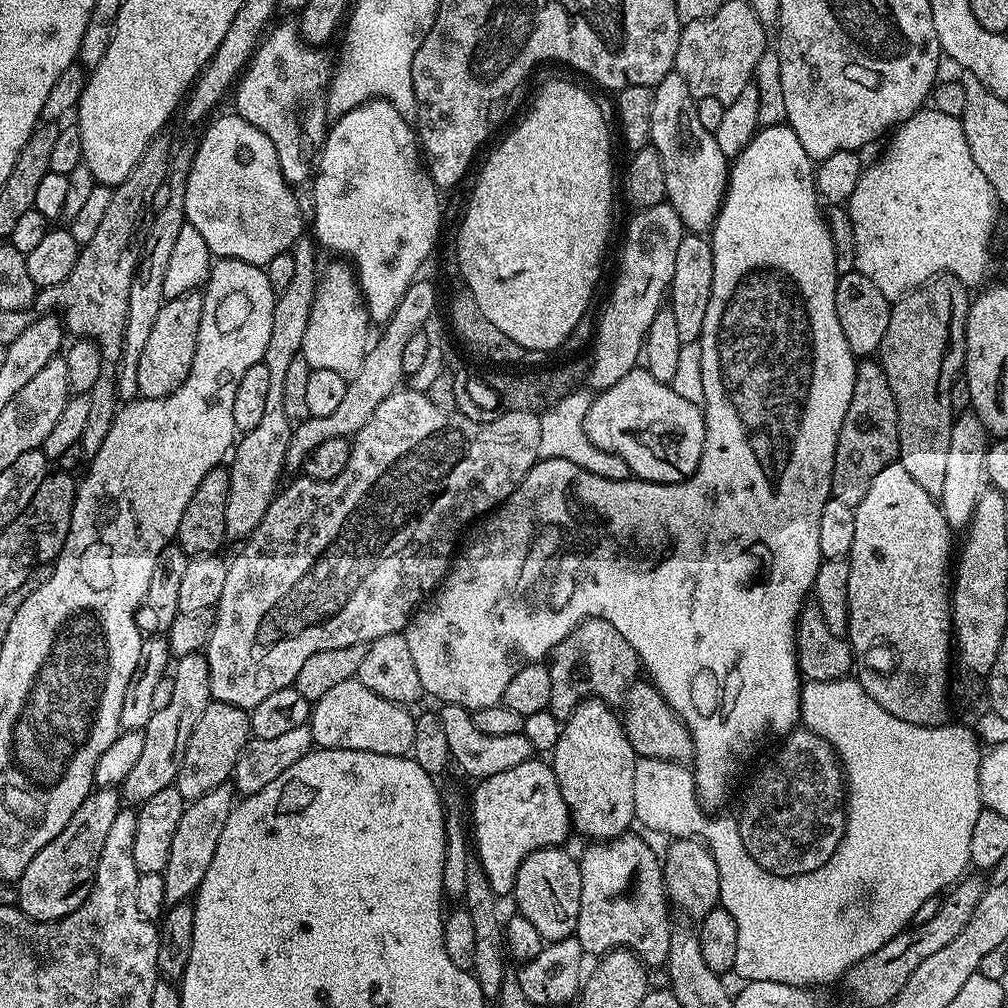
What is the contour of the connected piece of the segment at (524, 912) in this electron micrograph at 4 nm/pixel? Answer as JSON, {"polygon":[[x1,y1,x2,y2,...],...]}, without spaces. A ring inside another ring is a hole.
{"polygon":[[561,846,534,850,534,854,527,856,516,871,515,911,534,925,545,942,565,940,576,931,578,906,582,898,582,874,577,857,571,856,566,849]]}

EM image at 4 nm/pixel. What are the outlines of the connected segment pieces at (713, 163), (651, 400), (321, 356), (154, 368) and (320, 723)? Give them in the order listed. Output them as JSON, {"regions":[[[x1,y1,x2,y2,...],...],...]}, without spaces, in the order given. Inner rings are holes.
{"regions":[[[674,70,652,88,651,147,658,150,664,161,666,200,692,234,704,234,716,223,716,215,724,201,730,171,729,157,724,157,717,137,698,122,696,100,682,78]],[[638,366,630,370,624,378,618,378,614,386,597,391,592,397,592,405,586,412,585,434,590,442,606,452,619,455,631,475,638,480,647,480,649,484,677,484,698,470,698,462,702,458,702,450,706,442,706,426,701,405,686,402,672,388,671,384,658,382,648,369]],[[336,262,323,269,316,286,316,297,306,322,306,334,302,338,300,355,306,358,309,366,318,370,334,370,351,378,362,370,362,358,370,343,368,324,370,317,364,303,364,293,360,291,360,281,348,262]],[[199,291,187,292,173,300,165,300,158,319,150,330,150,339,138,358,138,393,145,400,162,400,185,387,190,366,196,361,198,326,202,322,204,297]],[[355,678,338,682,338,686,326,690,322,698,312,704,310,727,312,742,318,748,341,748,342,750,366,750,374,754,407,756,414,742,416,721,407,707,390,702,374,690,366,690]]]}

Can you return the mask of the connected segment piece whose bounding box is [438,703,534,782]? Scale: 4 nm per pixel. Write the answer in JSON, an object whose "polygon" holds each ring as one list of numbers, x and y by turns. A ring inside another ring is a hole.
{"polygon":[[441,703,438,715,442,722,442,730,446,733,446,746,451,763,457,764,466,775,473,776,473,781,479,782,494,774,503,774,505,770,510,770,513,766,519,766,522,762,533,759,532,743,524,737,523,732,511,737,482,734,482,730,474,726,472,712,457,704]]}

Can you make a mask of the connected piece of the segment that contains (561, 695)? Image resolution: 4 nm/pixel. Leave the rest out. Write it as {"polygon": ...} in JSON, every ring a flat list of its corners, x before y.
{"polygon":[[605,620,582,621,571,634,562,638,562,642,558,642,552,648,546,663,552,683,548,711,561,722,567,720,568,715,580,705,581,700,595,698,604,701,609,706,619,705,627,694,628,688,638,680,642,672,640,655,634,650,634,646,630,646,630,642,626,642,626,638,622,638,622,634,618,634,618,630,614,630,614,626,610,626,610,622]]}

